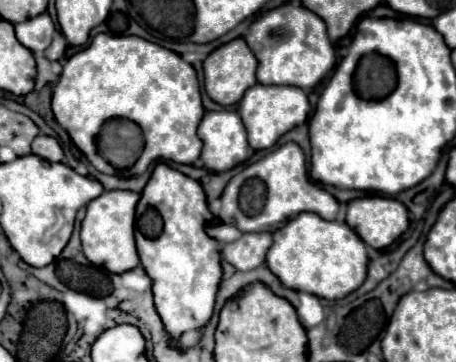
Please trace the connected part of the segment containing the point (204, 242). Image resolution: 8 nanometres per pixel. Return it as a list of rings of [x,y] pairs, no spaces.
[[[165,163],[155,165],[141,193],[139,213],[147,207],[155,207],[159,211],[165,227],[155,239],[149,239],[136,230],[136,247],[141,265],[153,281],[157,313],[163,319],[167,333],[179,341],[181,333],[203,327],[213,313],[215,293],[221,281],[221,257],[217,241],[205,233],[205,223],[215,221],[215,217],[207,207],[201,183]]]

